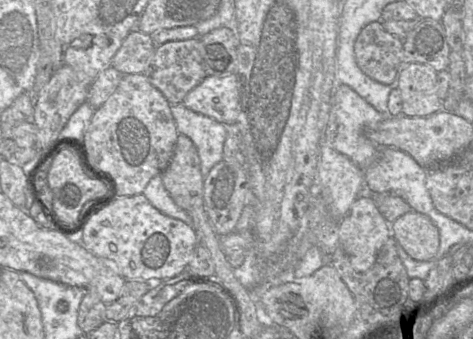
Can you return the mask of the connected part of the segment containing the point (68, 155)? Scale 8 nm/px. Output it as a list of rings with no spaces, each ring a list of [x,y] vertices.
[[[68,148],[62,149],[54,158],[48,173],[48,183],[53,194],[53,207],[56,214],[61,220],[70,224],[80,219],[82,208],[88,200],[107,196],[110,192],[106,184],[87,173],[79,152]]]

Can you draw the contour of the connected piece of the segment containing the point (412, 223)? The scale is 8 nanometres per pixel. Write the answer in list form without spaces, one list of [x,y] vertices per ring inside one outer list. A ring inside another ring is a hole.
[[[407,212],[394,220],[390,229],[392,237],[412,259],[428,261],[436,257],[439,231],[428,216]]]

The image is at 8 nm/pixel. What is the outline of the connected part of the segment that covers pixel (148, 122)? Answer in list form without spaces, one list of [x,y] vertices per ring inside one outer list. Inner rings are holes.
[[[143,74],[123,75],[115,91],[94,110],[84,141],[89,162],[114,178],[118,197],[142,194],[148,182],[167,168],[177,138],[171,104]]]

